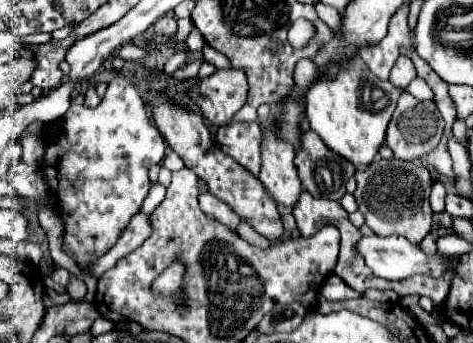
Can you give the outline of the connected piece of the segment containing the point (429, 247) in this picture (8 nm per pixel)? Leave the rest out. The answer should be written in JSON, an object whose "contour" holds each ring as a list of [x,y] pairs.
{"contour":[[[439,230],[439,232],[431,232],[431,234],[427,234],[425,238],[423,238],[423,242],[419,244],[419,248],[427,254],[427,256],[433,256],[435,252],[437,252],[437,246],[435,246],[435,238],[437,236],[441,236],[441,234],[445,234],[447,230]]]}

